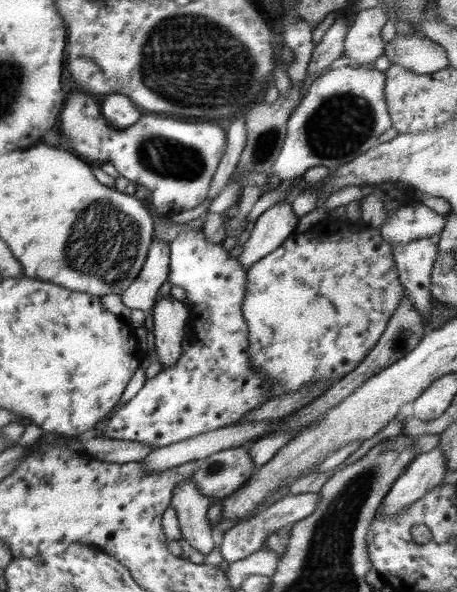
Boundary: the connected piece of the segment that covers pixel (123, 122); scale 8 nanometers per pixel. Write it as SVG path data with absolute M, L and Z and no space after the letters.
M127 95L105 96L101 103L102 116L111 128L127 128L133 126L141 117L141 109Z

